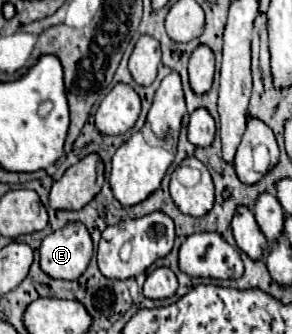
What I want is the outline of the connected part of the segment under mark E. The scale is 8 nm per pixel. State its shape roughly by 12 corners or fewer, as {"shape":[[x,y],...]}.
{"shape":[[71,222],[45,236],[41,270],[75,280],[93,256],[85,224]]}

